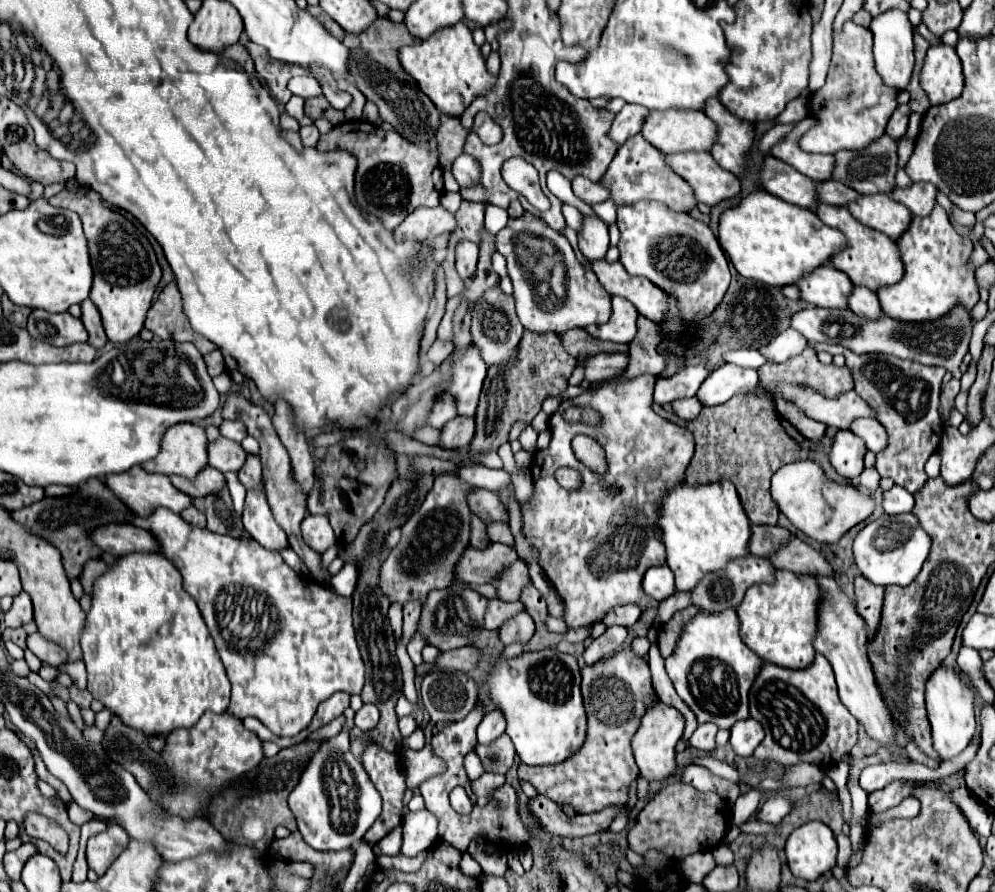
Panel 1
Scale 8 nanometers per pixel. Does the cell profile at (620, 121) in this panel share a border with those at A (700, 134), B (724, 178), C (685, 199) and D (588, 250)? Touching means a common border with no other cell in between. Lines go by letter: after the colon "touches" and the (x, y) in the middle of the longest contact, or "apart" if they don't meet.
A: touches (643, 121)
B: apart
C: touches (629, 138)
D: apart

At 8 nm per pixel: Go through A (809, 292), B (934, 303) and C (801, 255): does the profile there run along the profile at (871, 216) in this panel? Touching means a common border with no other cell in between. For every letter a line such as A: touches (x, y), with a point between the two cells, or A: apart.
A: apart
B: touches (906, 229)
C: apart

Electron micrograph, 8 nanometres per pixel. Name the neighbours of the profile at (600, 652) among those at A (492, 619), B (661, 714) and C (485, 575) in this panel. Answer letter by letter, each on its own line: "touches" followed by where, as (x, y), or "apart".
A: apart
B: apart
C: apart

